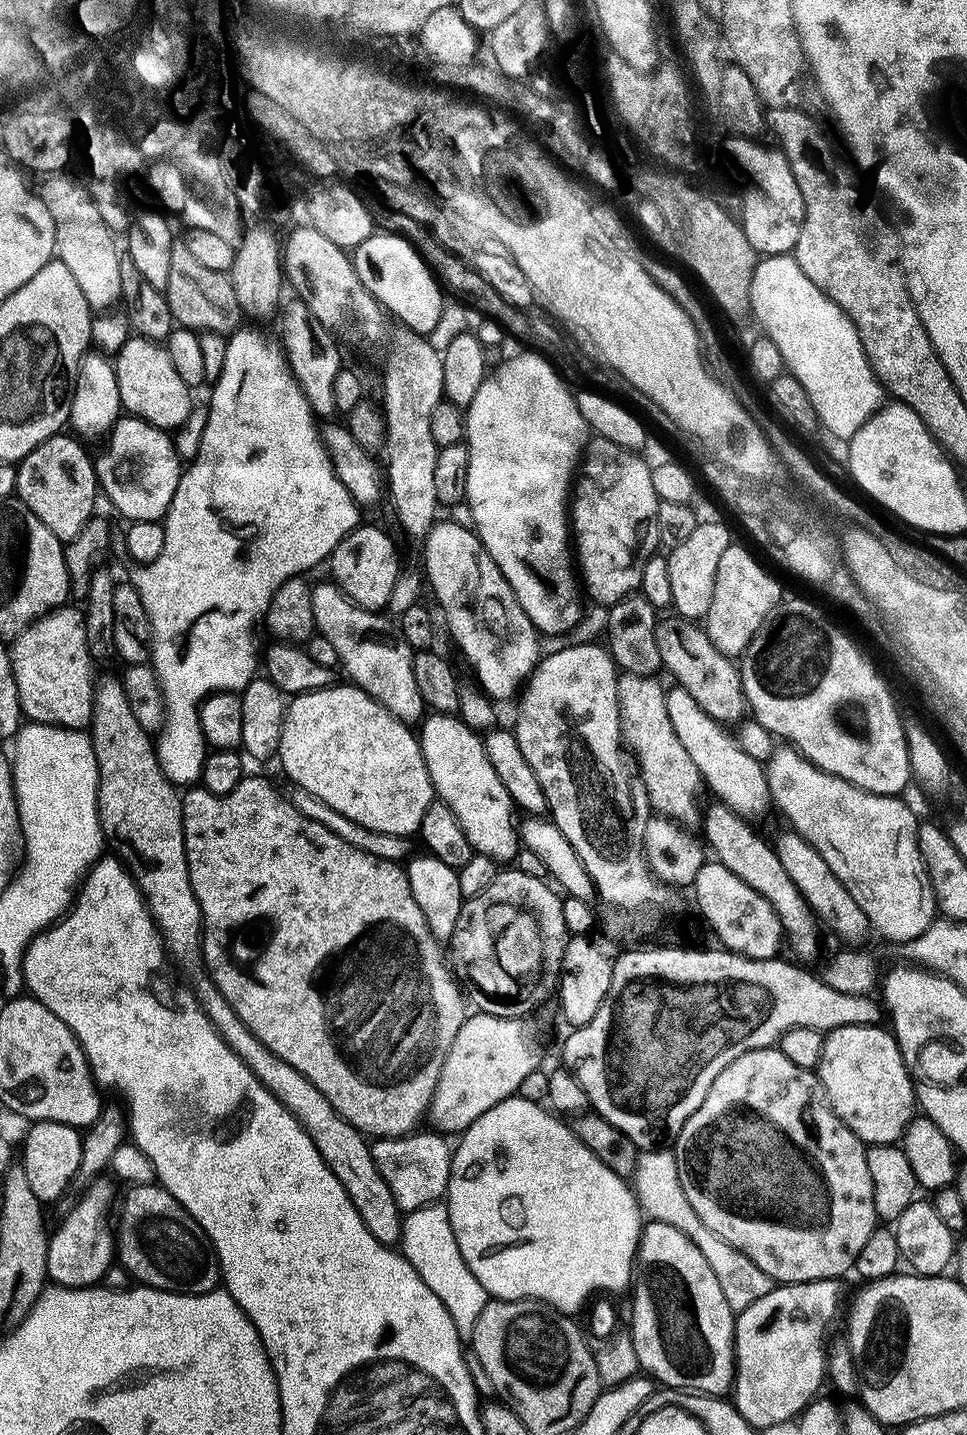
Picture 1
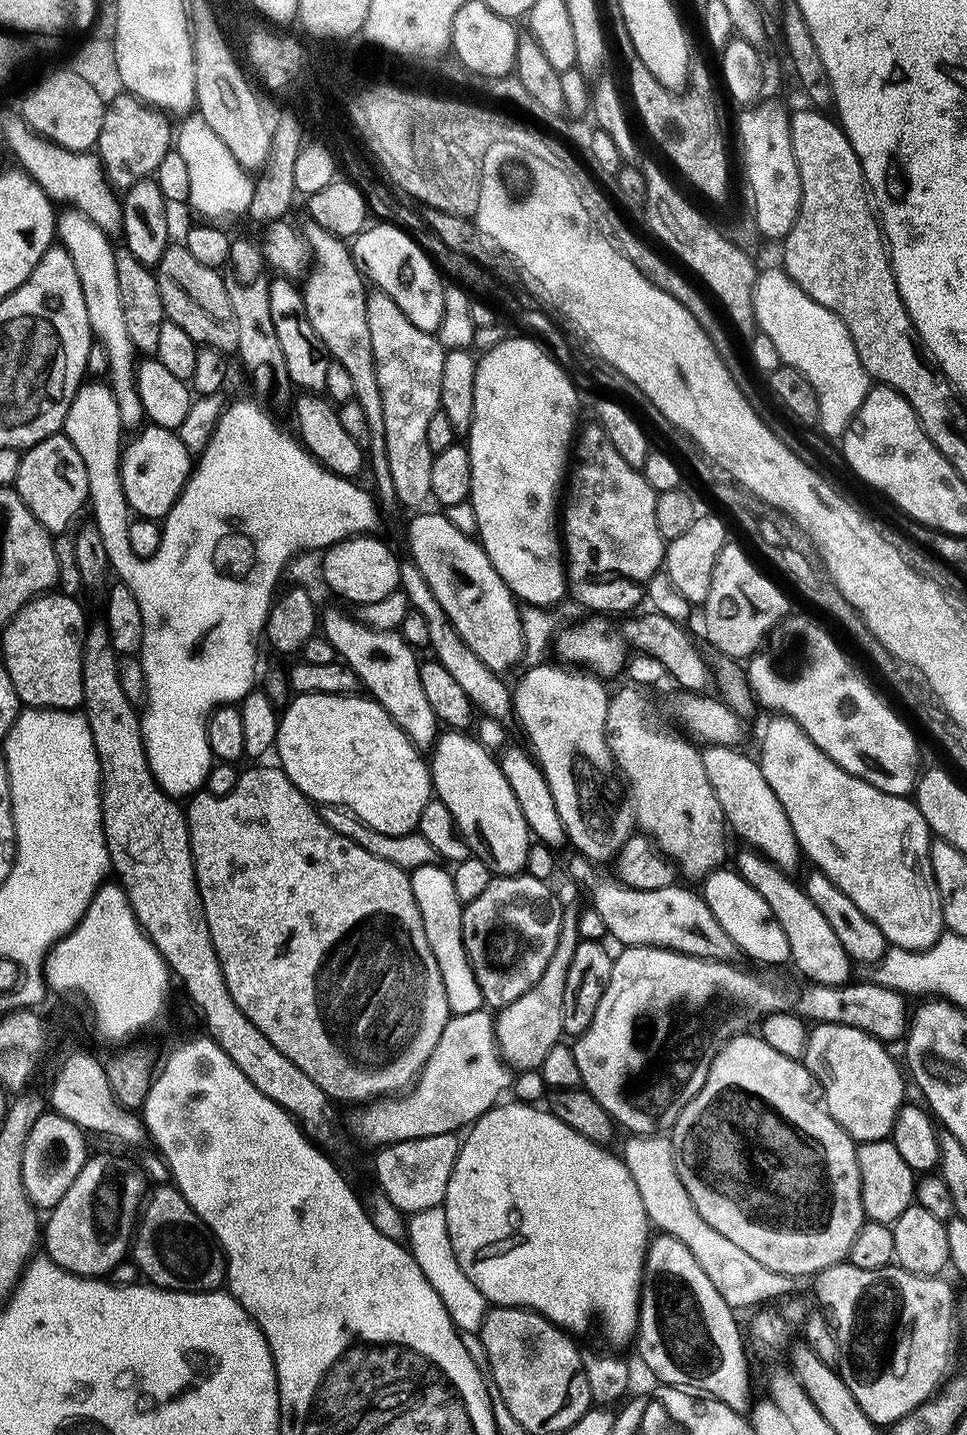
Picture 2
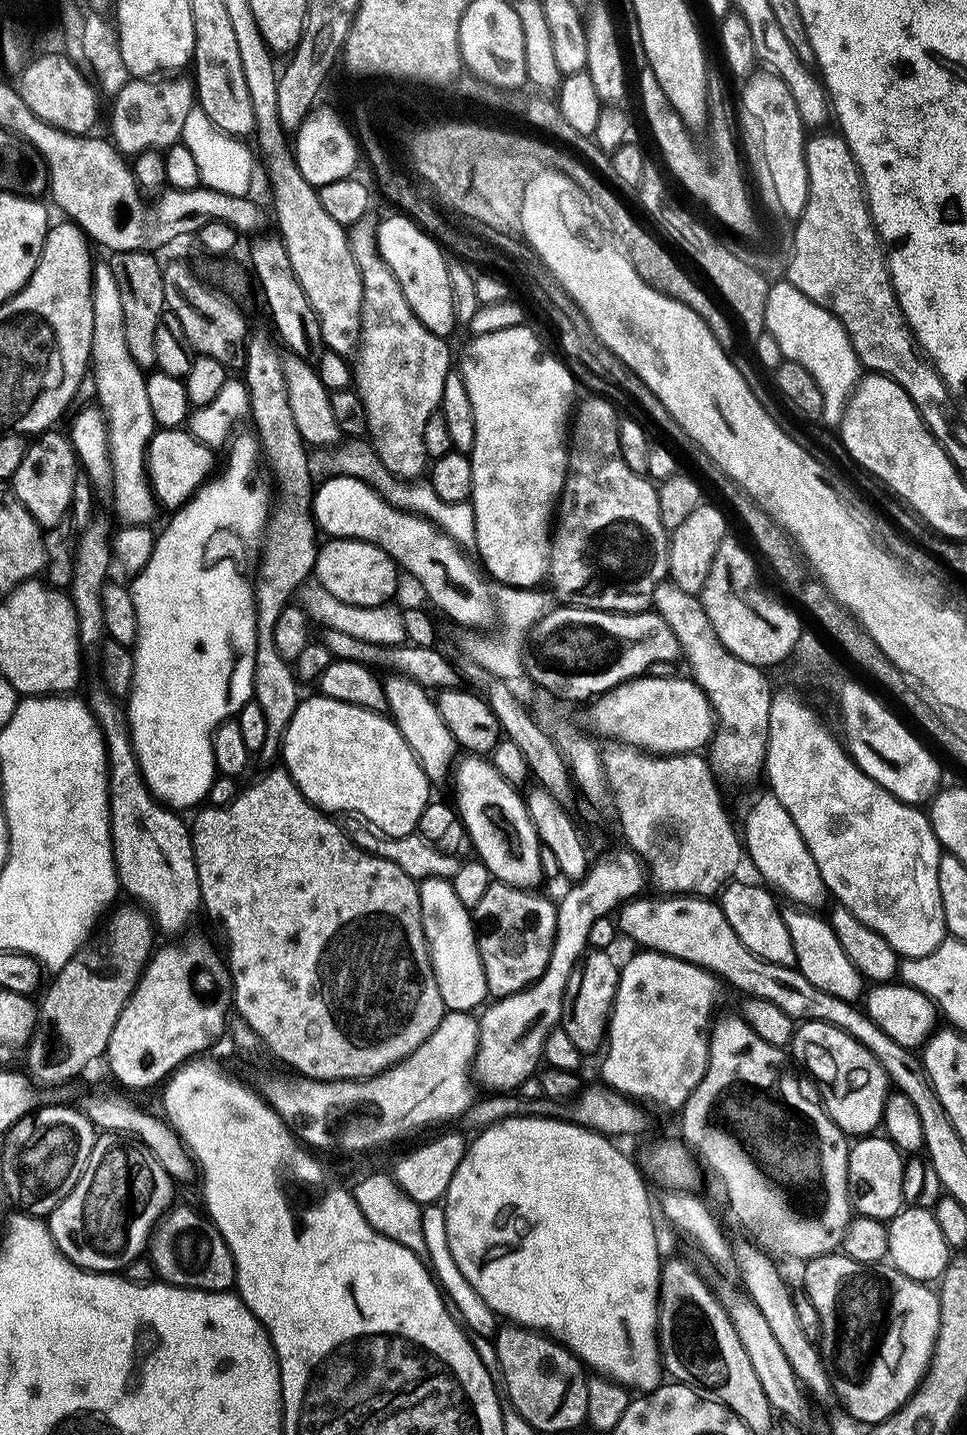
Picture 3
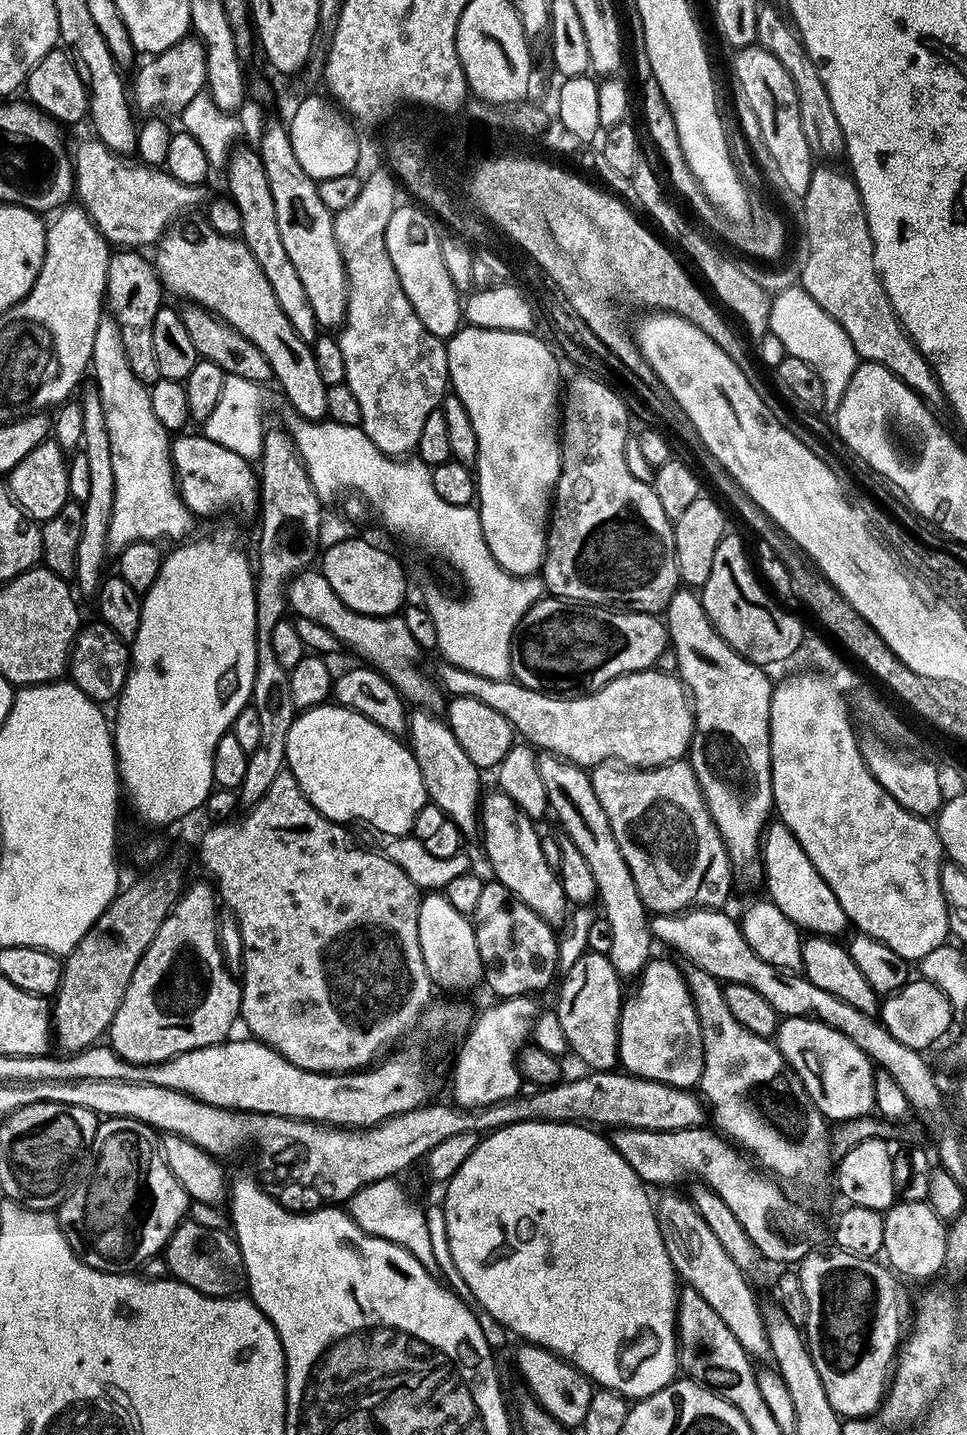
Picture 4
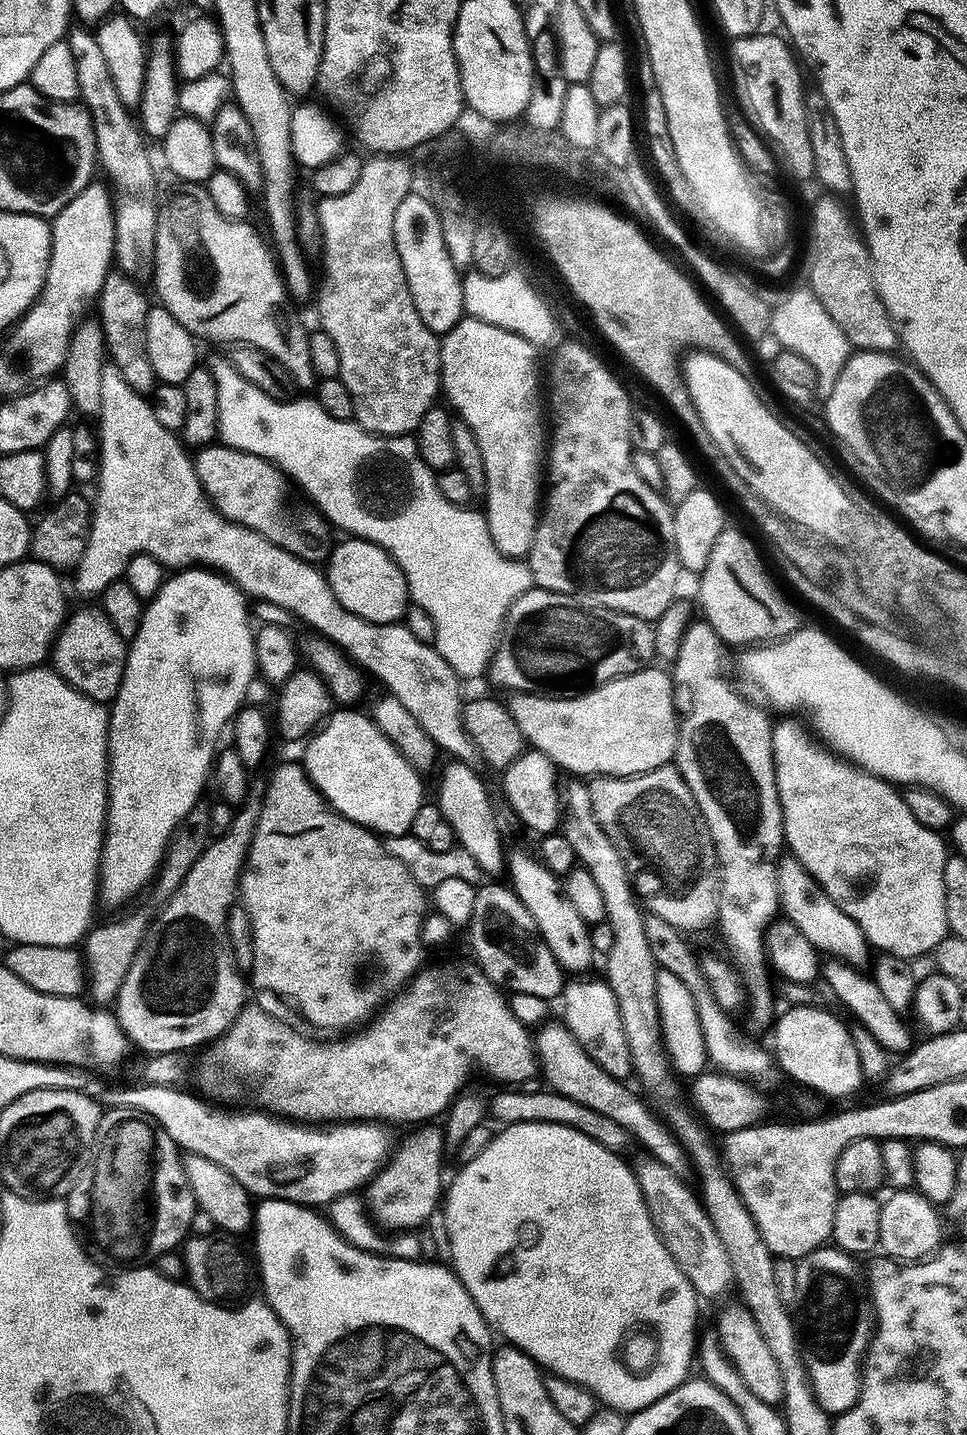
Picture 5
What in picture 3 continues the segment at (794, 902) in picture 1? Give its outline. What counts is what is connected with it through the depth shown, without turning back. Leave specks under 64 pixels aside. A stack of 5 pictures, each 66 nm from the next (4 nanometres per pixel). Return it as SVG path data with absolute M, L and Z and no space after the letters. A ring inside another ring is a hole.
M799 906L785 907L782 914L790 938L793 939L797 968L803 976L826 994L833 994L843 1001L859 1003L866 992L866 981L842 949L831 923L825 917L822 919L817 913Z

